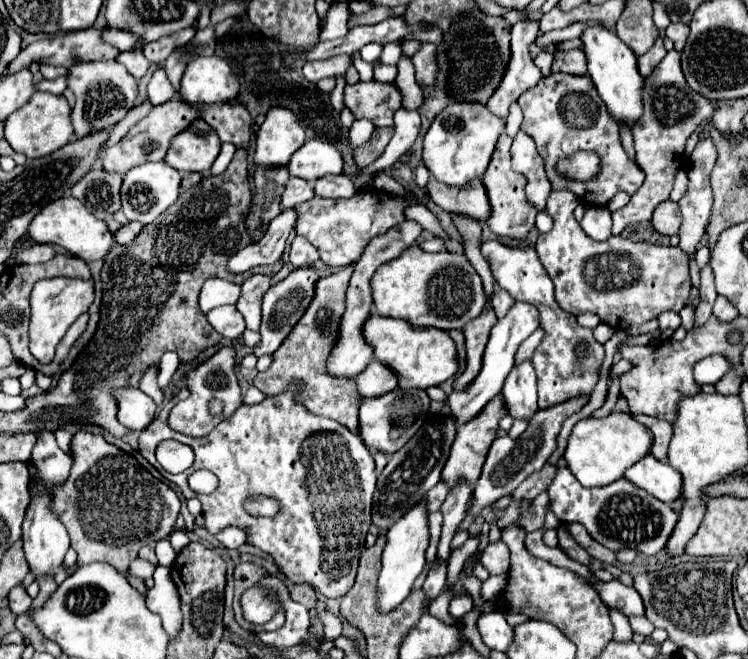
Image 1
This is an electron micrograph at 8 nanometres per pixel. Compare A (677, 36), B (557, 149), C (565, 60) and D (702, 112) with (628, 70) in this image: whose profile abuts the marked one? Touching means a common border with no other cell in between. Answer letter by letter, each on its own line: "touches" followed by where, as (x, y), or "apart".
A: apart
B: touches (602, 99)
C: touches (586, 60)
D: touches (641, 102)

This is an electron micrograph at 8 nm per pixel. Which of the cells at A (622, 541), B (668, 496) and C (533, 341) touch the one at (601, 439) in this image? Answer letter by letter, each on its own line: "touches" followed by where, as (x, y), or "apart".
A: touches (590, 486)
B: touches (635, 463)
C: apart

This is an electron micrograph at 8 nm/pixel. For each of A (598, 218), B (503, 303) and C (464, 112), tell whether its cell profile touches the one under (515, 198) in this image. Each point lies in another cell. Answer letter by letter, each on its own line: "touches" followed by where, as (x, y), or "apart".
A: apart
B: apart
C: touches (491, 155)

